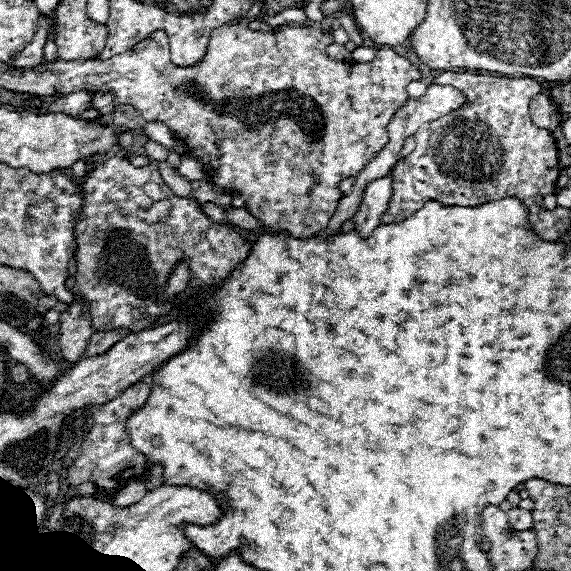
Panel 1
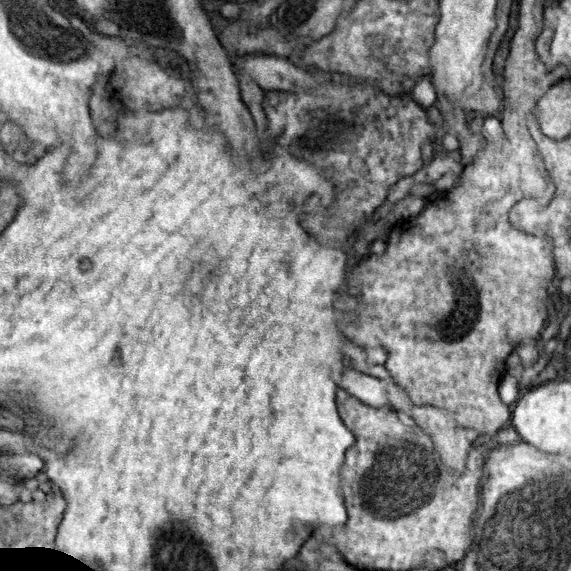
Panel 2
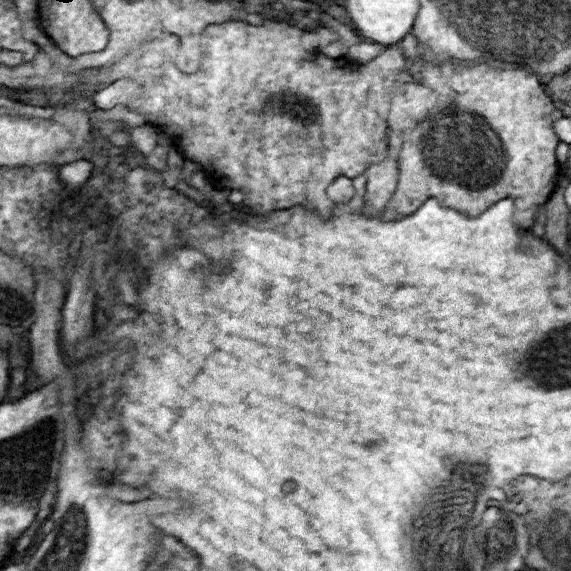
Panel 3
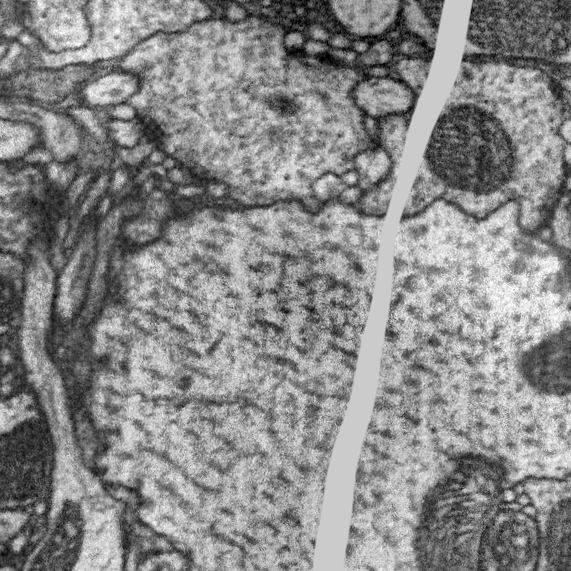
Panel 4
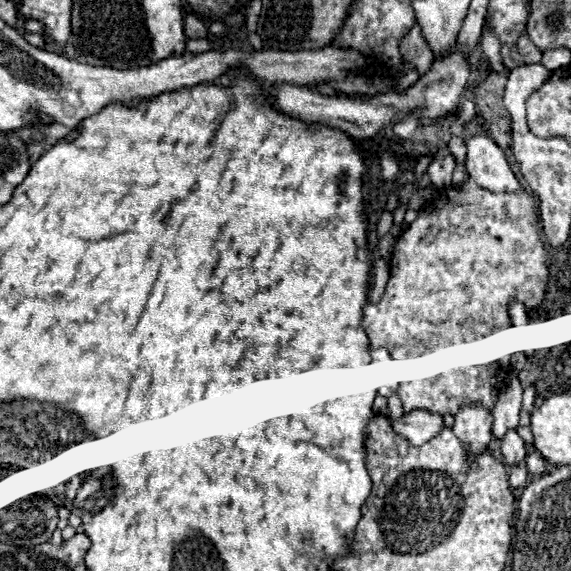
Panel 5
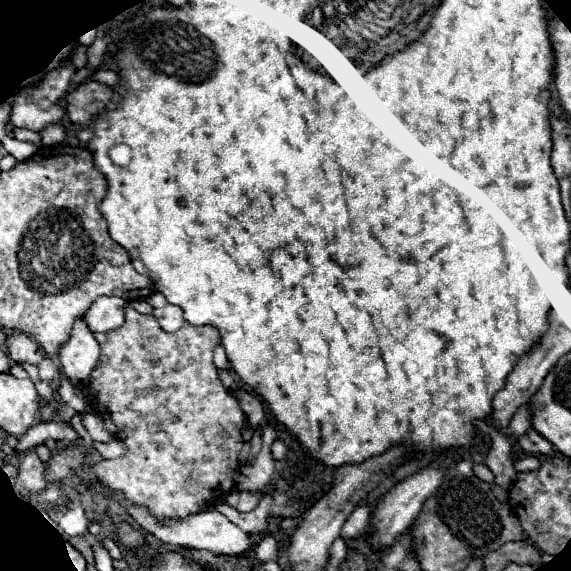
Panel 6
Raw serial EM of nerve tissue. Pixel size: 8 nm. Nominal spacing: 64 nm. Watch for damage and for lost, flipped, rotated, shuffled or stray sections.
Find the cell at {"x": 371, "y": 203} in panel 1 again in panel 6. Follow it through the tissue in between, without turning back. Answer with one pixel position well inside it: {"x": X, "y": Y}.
{"x": 103, "y": 314}

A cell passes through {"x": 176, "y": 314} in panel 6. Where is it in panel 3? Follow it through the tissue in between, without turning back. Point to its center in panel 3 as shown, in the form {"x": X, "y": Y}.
{"x": 341, "y": 191}

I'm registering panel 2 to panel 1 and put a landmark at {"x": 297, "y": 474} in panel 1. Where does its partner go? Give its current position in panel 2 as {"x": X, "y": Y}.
{"x": 97, "y": 274}

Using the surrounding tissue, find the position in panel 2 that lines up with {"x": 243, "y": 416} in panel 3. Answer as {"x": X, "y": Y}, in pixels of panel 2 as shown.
{"x": 161, "y": 228}

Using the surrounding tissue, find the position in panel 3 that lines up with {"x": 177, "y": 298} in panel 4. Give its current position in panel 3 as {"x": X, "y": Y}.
{"x": 188, "y": 300}

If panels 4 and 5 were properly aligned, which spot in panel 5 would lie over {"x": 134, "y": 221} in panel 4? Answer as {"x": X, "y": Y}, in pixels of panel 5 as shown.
{"x": 353, "y": 175}

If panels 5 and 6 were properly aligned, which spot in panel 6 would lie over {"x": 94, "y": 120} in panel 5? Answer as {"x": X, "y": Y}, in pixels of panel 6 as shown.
{"x": 541, "y": 300}

